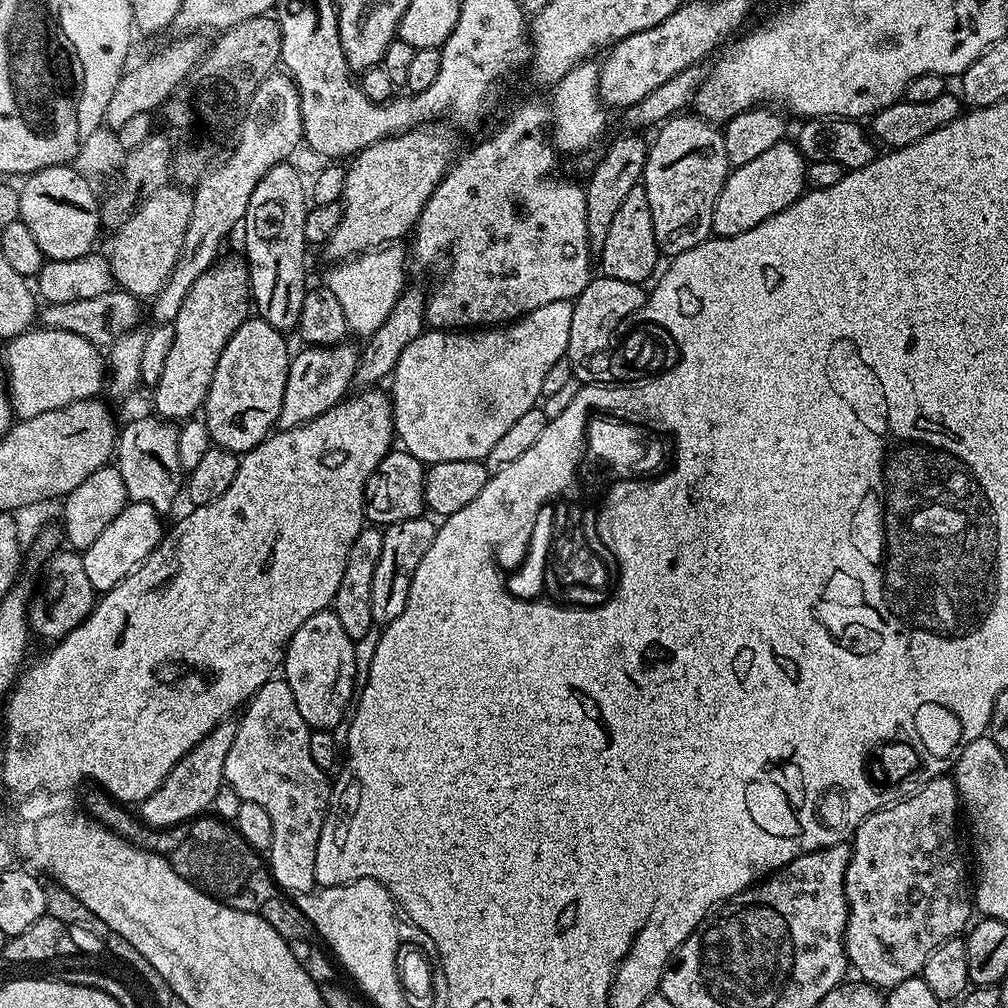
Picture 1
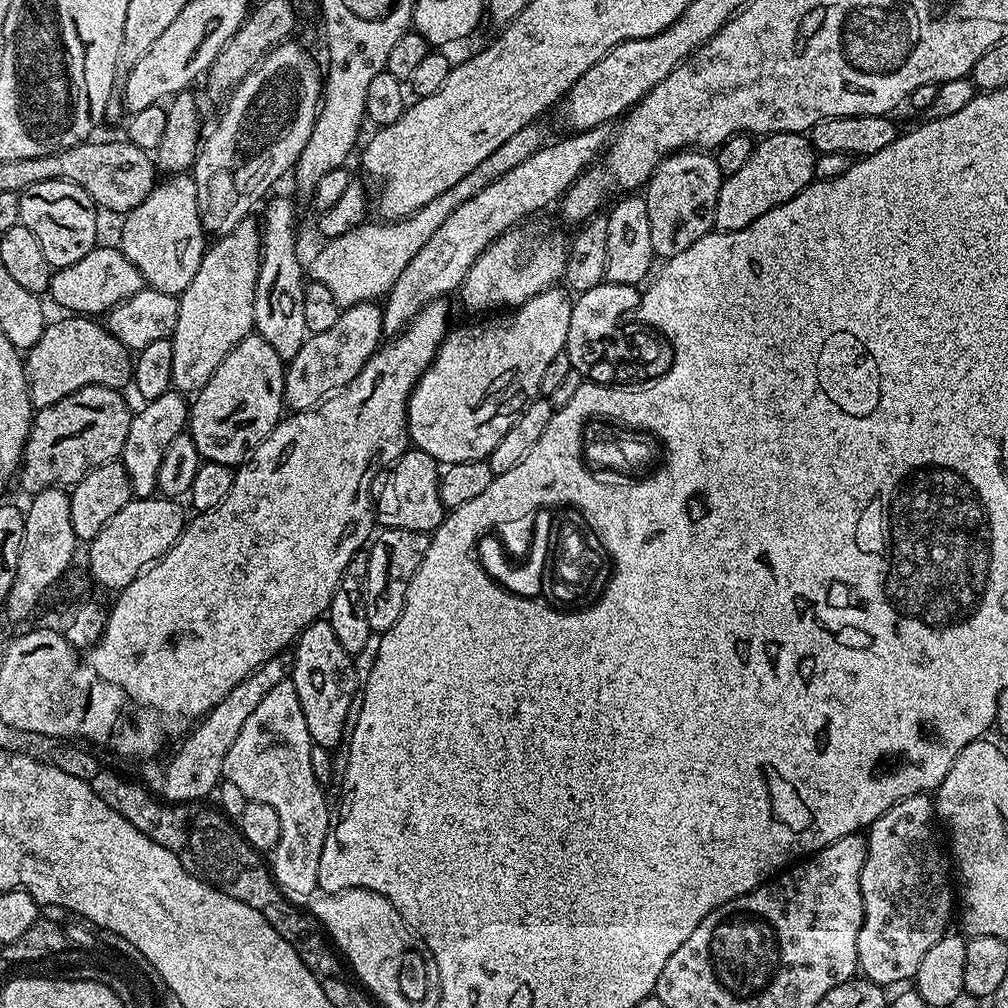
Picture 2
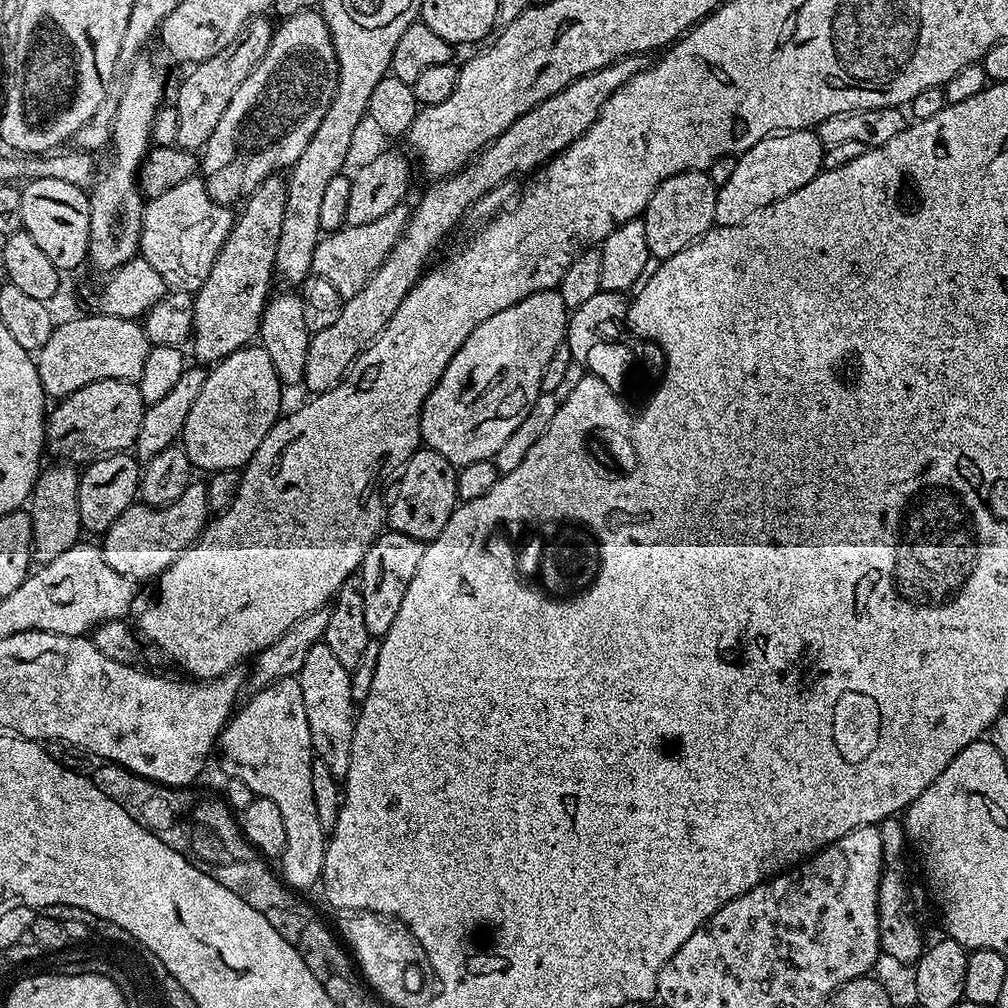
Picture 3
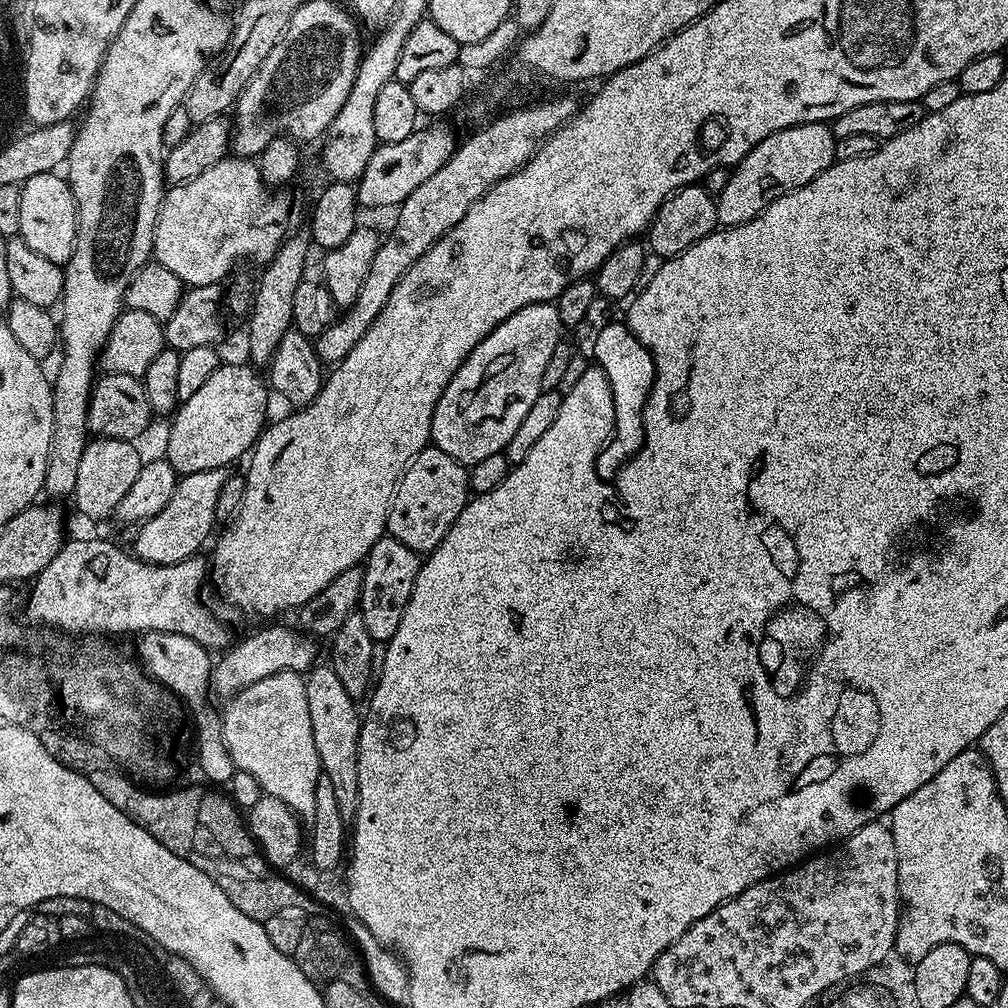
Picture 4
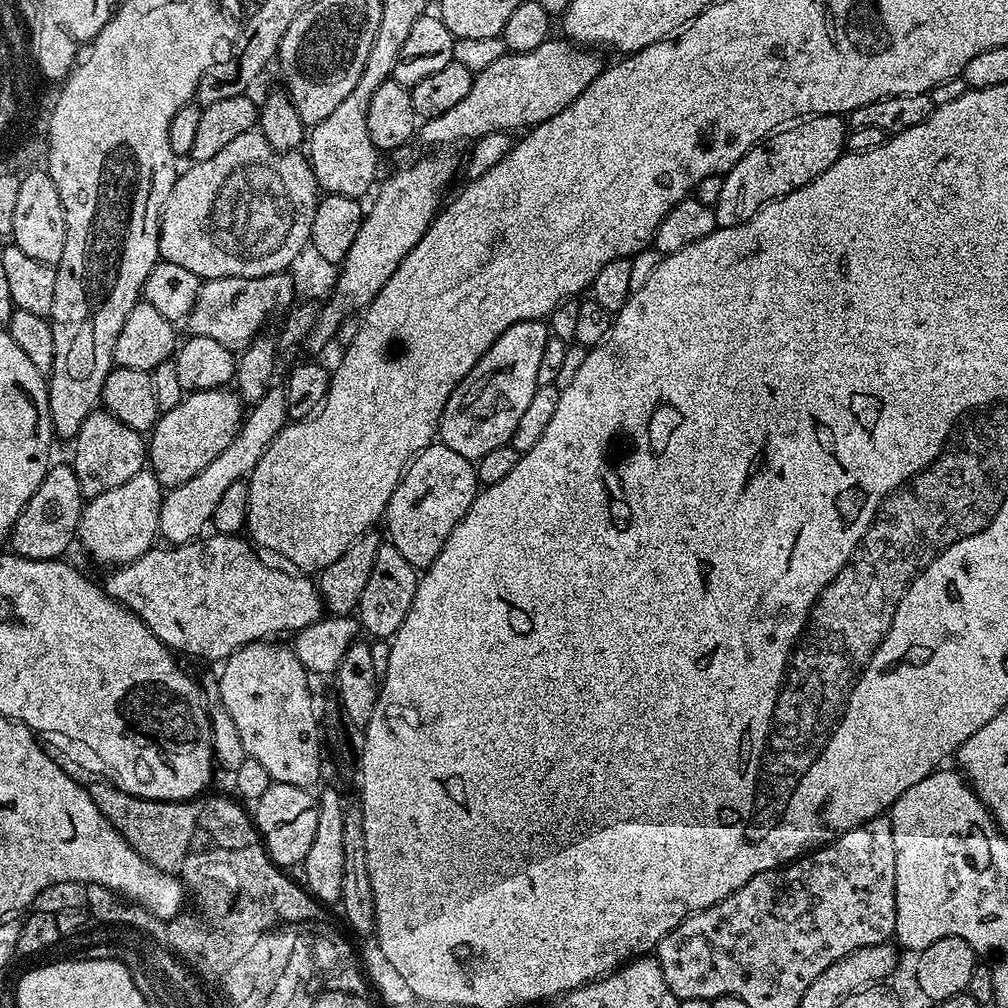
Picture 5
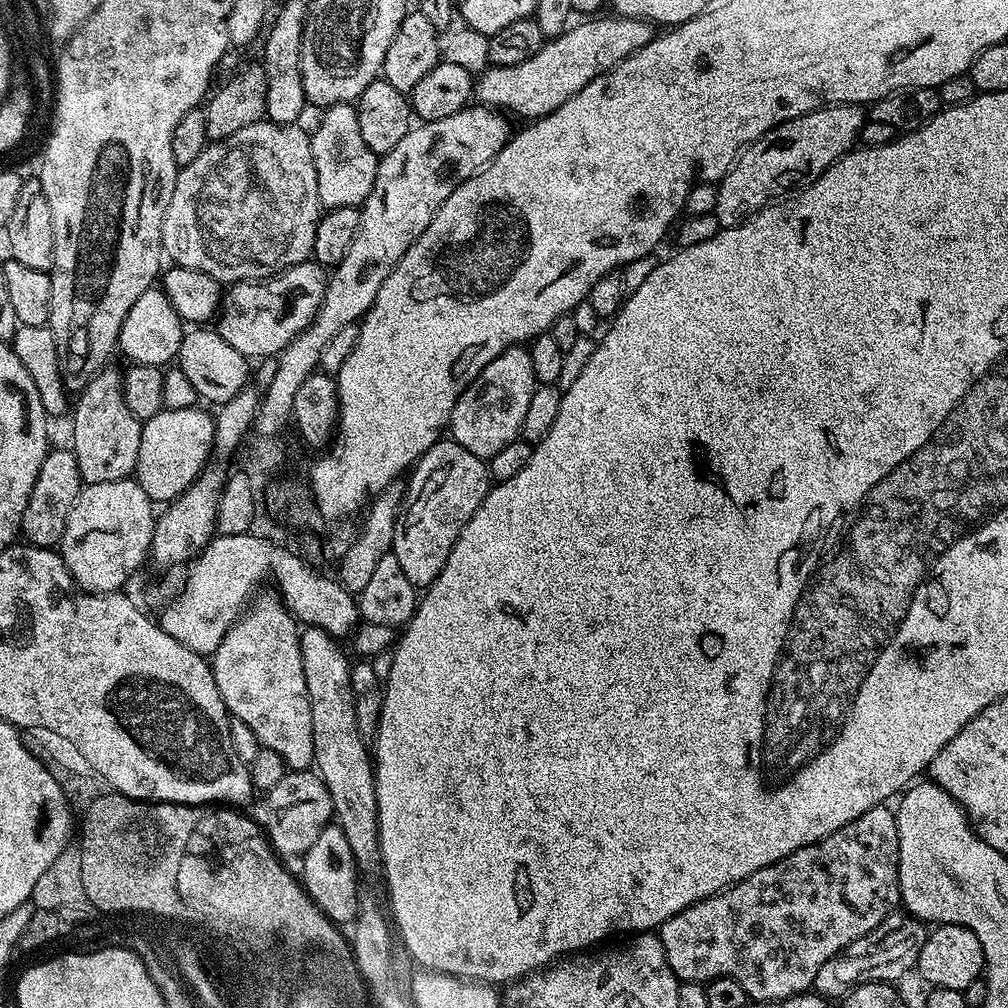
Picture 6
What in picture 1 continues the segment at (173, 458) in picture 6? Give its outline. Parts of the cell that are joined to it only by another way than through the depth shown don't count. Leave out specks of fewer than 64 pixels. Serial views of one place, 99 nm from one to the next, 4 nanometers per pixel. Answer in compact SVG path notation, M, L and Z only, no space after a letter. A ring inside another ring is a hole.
M249 318L234 330L210 382L208 397L204 400L202 419L208 427L208 439L217 448L237 454L256 448L277 427L282 410L282 394L286 394L290 351L285 333L270 322Z

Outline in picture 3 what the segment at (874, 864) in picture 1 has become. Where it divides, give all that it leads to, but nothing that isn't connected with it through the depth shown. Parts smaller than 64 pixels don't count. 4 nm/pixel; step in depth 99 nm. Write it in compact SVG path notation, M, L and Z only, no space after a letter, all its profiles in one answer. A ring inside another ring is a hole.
M889 818L880 821L878 827L884 843L884 872L878 886L878 930L880 931L881 953L902 961L915 962L920 959L926 947L924 928L916 917L916 900L908 885L908 872L904 869L904 844L906 828L899 819Z

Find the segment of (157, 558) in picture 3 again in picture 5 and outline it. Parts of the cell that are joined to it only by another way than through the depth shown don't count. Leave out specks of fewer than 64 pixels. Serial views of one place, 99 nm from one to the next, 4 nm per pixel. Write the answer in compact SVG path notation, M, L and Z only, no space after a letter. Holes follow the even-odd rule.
M269 387L268 393L247 409L234 442L230 442L230 446L226 446L226 450L222 450L222 454L218 454L218 458L214 458L214 462L206 466L206 470L194 474L190 482L182 482L182 486L169 488L163 493L160 502L159 535L163 539L165 536L169 545L187 544L188 541L197 539L211 525L212 515L223 492L234 482L252 475L254 466L258 466L270 442L274 442L276 435L289 423L284 388L276 387Z

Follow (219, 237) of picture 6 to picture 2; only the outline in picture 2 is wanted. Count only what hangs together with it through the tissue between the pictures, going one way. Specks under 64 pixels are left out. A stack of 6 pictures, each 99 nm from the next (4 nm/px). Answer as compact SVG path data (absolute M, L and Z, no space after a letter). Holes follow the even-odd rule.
M172 174L164 179L157 183L155 190L145 200L123 217L118 247L126 258L130 258L130 262L134 262L134 266L138 266L147 287L179 297L186 286L190 286L194 274L198 274L198 266L206 251L206 233L198 210L198 190L191 175Z

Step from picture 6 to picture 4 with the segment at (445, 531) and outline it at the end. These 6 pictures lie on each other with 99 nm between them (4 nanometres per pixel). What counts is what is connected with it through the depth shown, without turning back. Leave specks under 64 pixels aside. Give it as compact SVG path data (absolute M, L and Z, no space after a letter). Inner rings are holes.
M429 446L416 455L416 459L404 469L392 504L388 508L387 535L410 546L410 550L421 554L433 552L446 538L450 526L462 514L470 499L468 468L459 464L441 448Z

